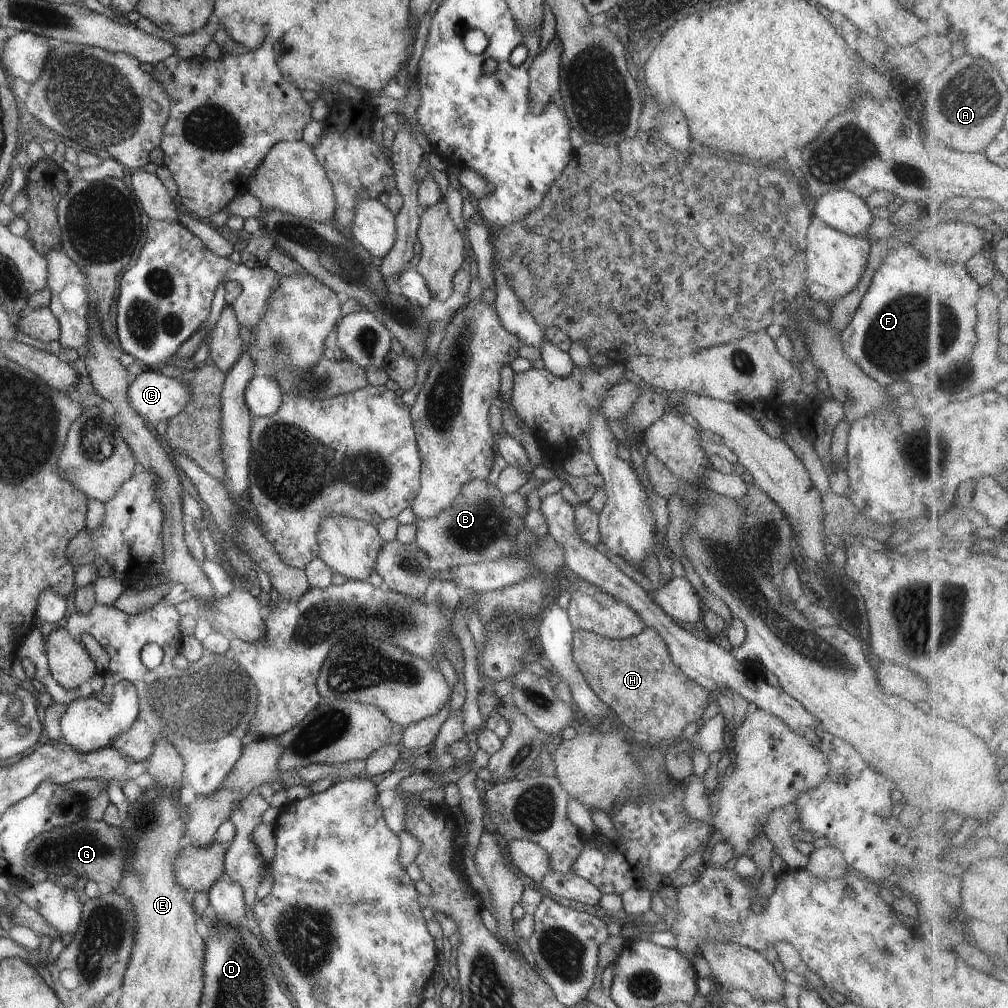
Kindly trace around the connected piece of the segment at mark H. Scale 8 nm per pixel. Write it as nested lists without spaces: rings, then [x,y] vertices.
[[[643,627],[635,636],[624,639],[608,639],[591,631],[574,629],[571,635],[571,656],[589,688],[599,700],[633,732],[648,734],[650,739],[659,738],[662,744],[673,742],[681,730],[701,717],[707,706],[704,688],[685,676],[671,660],[666,644],[656,630]]]

